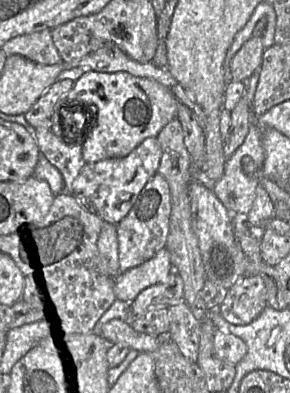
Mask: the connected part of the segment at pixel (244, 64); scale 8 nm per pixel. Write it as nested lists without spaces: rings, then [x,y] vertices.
[[[261,18],[256,23],[252,37],[240,48],[232,58],[228,67],[228,82],[245,81],[254,72],[259,71],[263,52],[262,36],[267,21]]]

